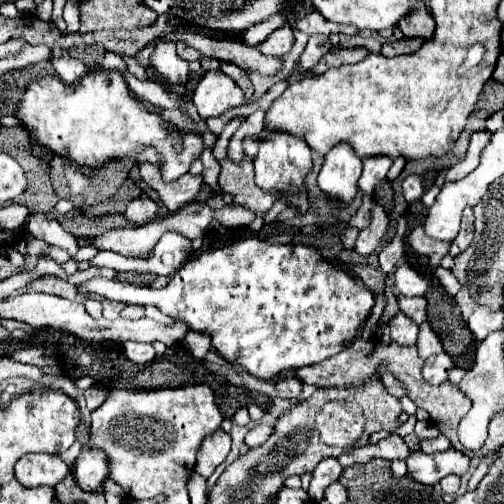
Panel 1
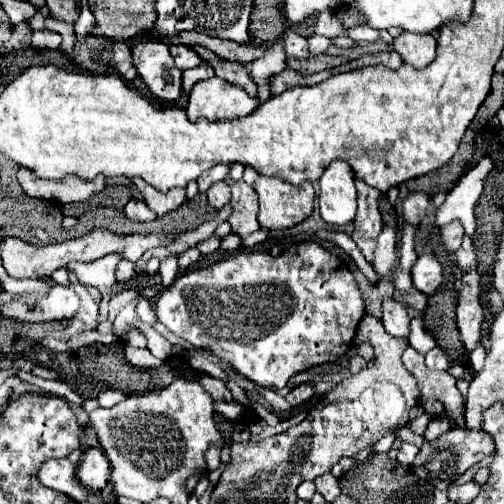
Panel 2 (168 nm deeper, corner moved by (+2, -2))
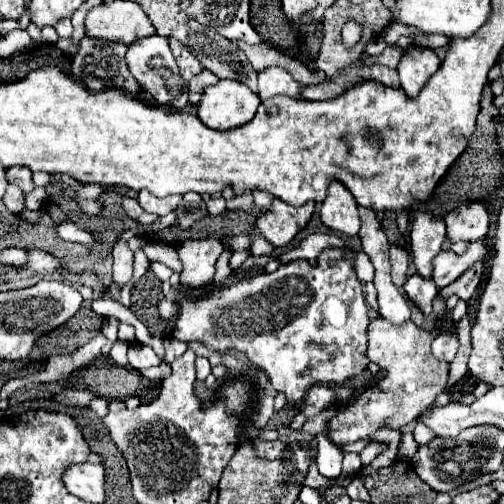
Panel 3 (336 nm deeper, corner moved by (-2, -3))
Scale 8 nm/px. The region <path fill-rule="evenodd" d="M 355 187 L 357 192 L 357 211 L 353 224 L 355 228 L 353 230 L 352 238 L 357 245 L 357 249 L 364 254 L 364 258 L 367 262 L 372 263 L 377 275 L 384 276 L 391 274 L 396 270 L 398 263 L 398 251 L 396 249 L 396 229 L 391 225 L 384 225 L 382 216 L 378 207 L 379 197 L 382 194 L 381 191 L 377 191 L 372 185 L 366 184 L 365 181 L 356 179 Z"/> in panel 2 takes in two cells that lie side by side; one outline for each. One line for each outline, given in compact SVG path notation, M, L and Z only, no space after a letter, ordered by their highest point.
M356 179L357 211L353 224L352 238L357 249L364 254L367 262L372 263L374 248L379 233L382 232L384 222L378 207L381 191L377 191L372 185L365 181Z
M383 225L382 232L376 240L372 257L372 267L377 275L384 276L396 270L398 251L396 249L396 229Z

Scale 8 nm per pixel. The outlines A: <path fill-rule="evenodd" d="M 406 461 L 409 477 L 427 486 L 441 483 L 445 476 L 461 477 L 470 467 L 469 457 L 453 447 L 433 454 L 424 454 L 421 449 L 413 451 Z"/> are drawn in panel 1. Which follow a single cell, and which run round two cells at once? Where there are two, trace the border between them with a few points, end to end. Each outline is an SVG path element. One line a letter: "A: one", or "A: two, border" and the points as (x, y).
A: one

